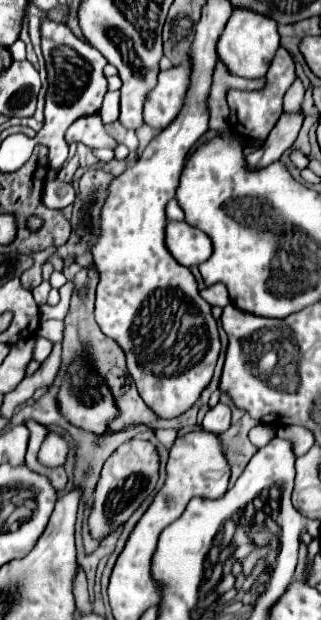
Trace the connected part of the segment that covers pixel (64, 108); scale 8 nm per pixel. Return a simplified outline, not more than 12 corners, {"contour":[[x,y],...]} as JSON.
{"contour":[[41,20],[49,88],[35,142],[59,172],[63,138],[95,114],[107,60],[65,24]]}

